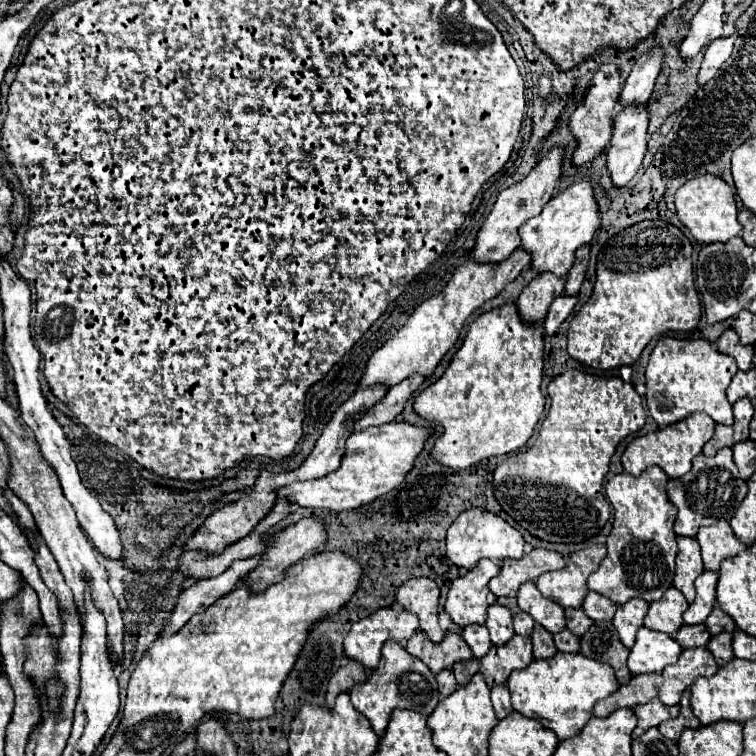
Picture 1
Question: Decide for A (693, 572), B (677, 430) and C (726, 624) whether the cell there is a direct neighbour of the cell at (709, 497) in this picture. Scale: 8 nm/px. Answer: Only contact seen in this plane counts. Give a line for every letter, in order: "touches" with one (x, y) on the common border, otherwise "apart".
A: touches (686, 536)
B: touches (692, 463)
C: apart

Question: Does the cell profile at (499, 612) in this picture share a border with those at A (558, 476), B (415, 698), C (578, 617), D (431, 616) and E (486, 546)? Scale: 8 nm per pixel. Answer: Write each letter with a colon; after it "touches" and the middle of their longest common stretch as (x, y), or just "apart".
A: apart
B: apart
C: apart
D: apart
E: apart

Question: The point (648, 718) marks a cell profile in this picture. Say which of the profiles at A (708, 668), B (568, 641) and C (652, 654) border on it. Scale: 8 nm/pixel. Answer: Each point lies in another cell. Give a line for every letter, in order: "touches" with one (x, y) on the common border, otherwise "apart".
A: touches (661, 702)
B: apart
C: apart

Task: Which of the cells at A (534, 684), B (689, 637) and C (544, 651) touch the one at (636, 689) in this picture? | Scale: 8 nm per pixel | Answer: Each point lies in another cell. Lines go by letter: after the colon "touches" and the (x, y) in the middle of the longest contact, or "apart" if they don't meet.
A: touches (603, 698)
B: apart
C: apart

